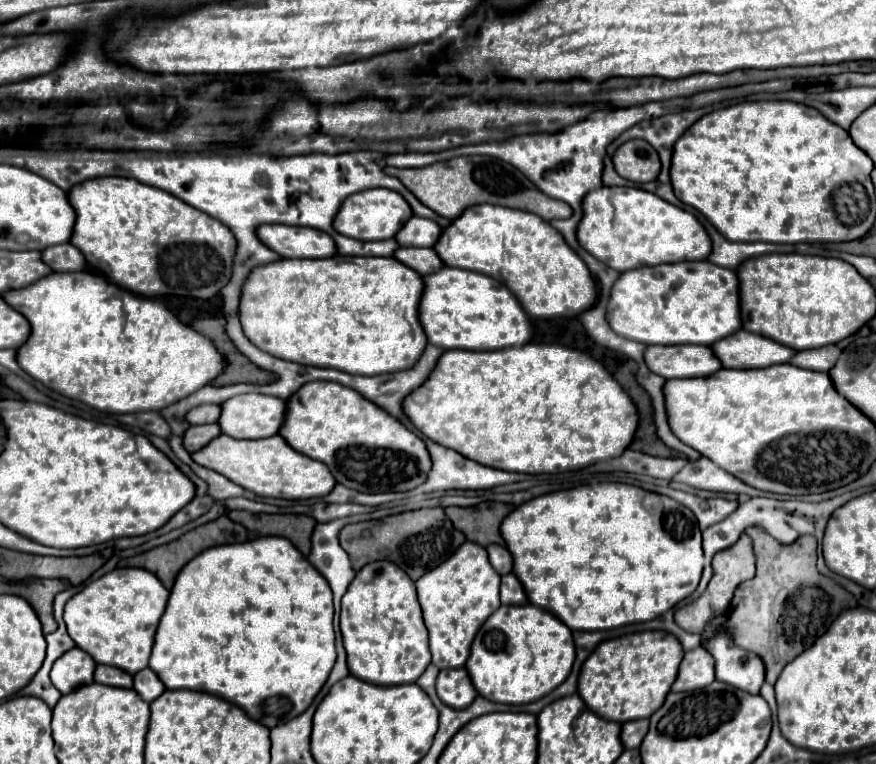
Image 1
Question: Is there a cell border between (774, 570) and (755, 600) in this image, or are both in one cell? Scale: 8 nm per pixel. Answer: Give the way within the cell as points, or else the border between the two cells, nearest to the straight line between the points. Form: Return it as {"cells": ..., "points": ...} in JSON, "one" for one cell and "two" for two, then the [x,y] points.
{"cells":"one","points":[[759,584]]}

